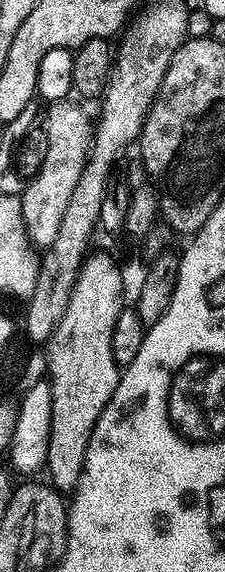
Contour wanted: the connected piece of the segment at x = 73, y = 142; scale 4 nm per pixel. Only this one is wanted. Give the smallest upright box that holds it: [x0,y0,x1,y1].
[21,101,93,249]

